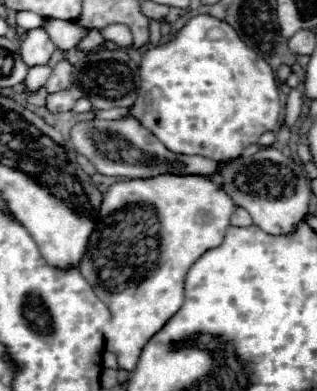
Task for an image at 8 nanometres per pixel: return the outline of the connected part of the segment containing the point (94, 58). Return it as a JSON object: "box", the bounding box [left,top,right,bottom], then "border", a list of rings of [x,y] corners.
{"box":[47,48,139,114],"border":[[[101,48],[87,52],[89,56],[83,56],[79,64],[73,68],[71,76],[71,88],[55,92],[53,96],[47,96],[47,110],[57,114],[57,112],[69,112],[75,104],[75,100],[89,98],[93,108],[125,108],[131,106],[133,100],[137,98],[137,88],[139,88],[139,66],[131,60],[129,52],[125,48]]]}

